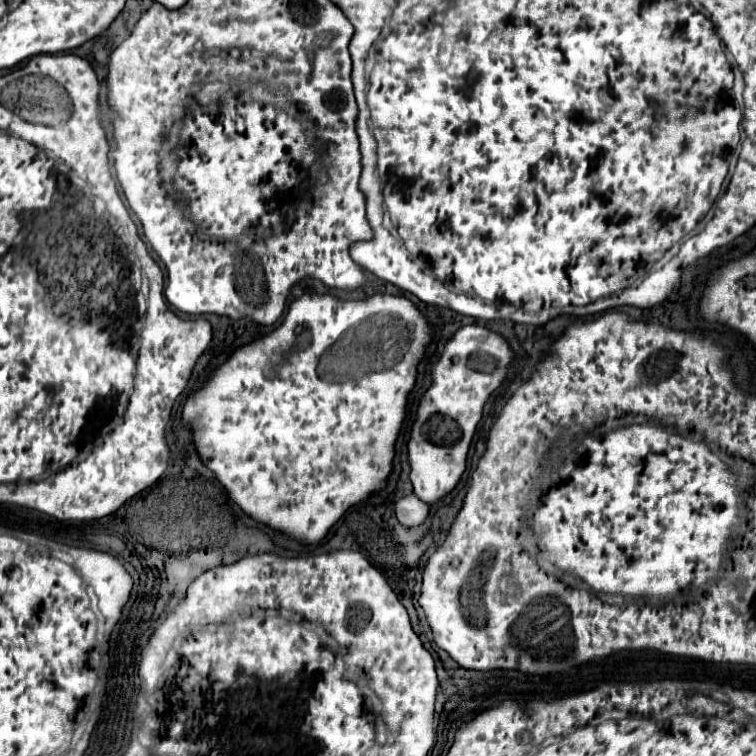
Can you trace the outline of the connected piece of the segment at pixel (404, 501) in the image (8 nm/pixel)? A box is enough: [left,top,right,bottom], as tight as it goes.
[395,493,429,527]

